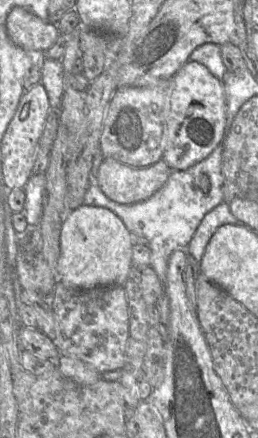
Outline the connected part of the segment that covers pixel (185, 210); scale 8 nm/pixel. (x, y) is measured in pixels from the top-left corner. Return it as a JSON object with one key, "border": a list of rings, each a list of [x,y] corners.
{"border":[[[223,141],[203,160],[185,170],[173,170],[167,182],[149,199],[134,204],[119,204],[110,200],[96,183],[92,183],[84,197],[84,204],[100,206],[114,212],[125,224],[130,233],[147,239],[151,249],[150,266],[158,275],[164,293],[156,303],[160,315],[158,327],[164,341],[168,337],[169,299],[165,294],[168,260],[176,249],[186,249],[195,230],[206,213],[223,202],[222,175]]]}

